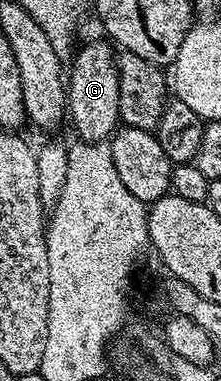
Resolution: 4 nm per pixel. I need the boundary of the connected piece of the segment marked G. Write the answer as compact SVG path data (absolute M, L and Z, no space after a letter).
M109 41L90 42L87 46L77 47L68 70L66 108L69 121L74 121L74 134L84 141L107 141L119 129L120 76L116 50Z

